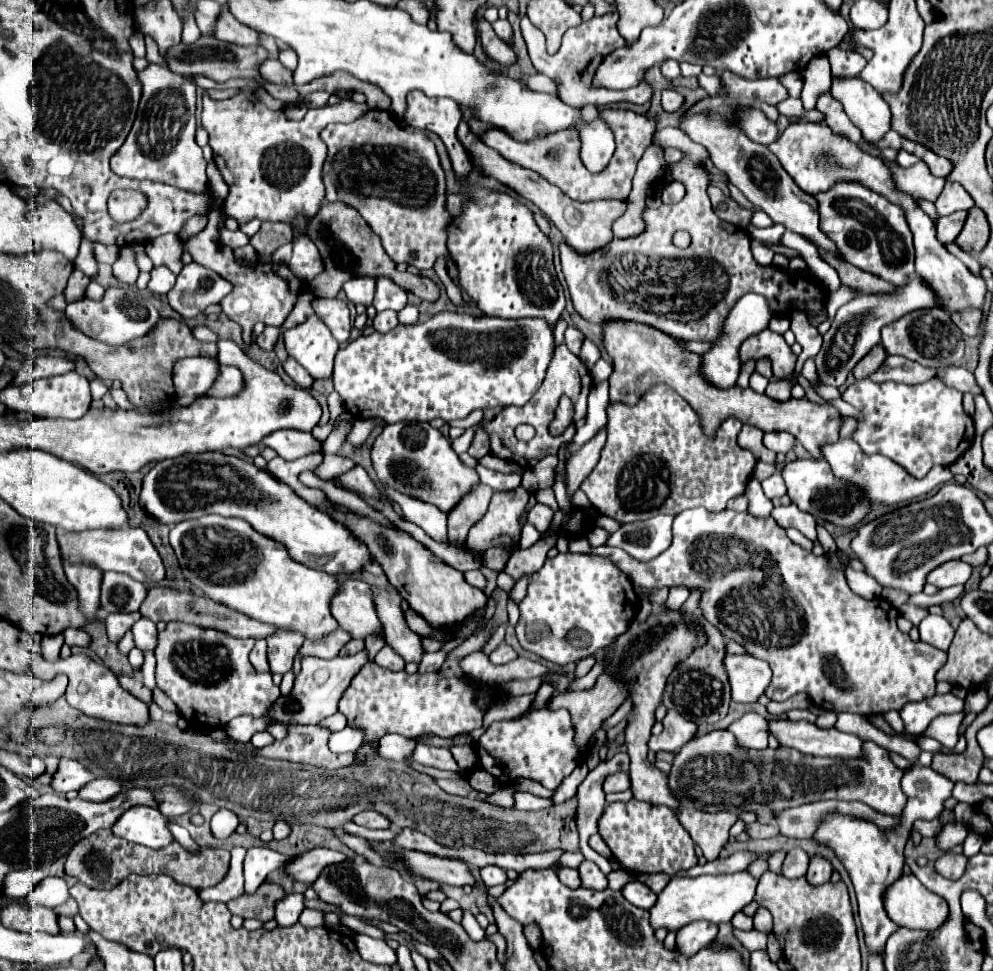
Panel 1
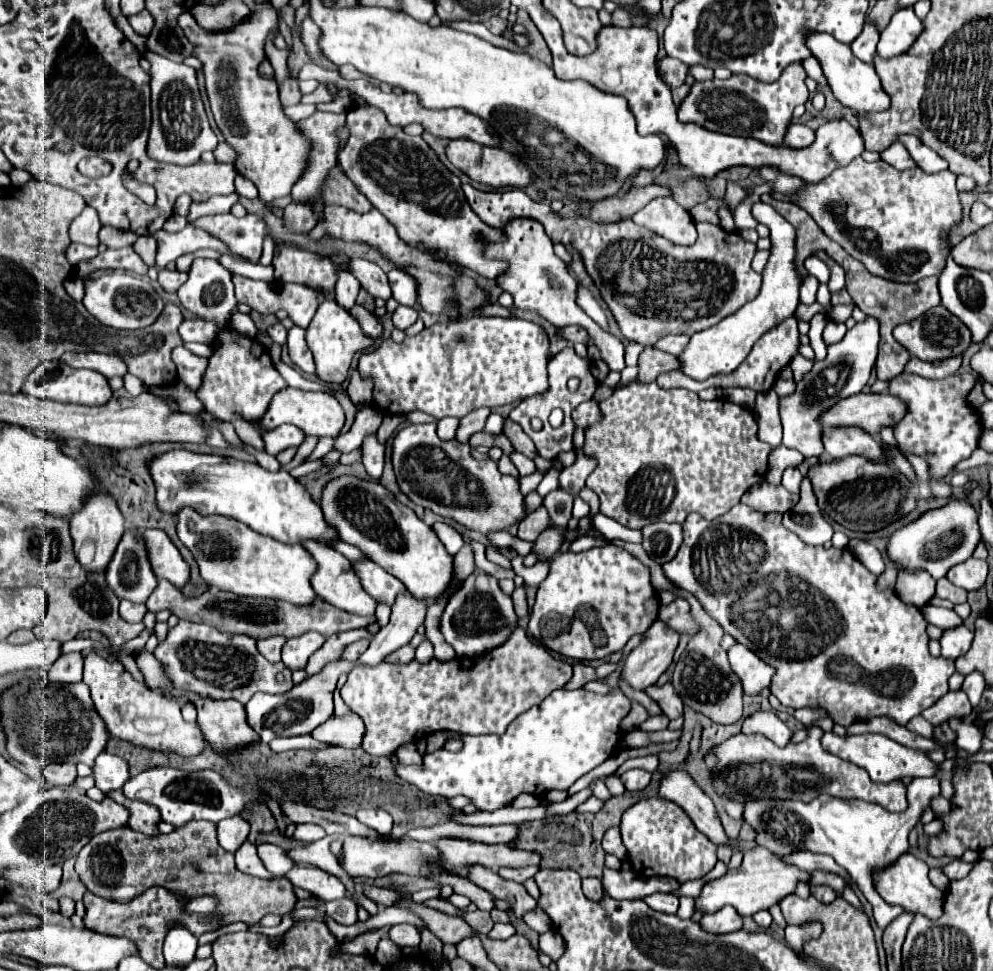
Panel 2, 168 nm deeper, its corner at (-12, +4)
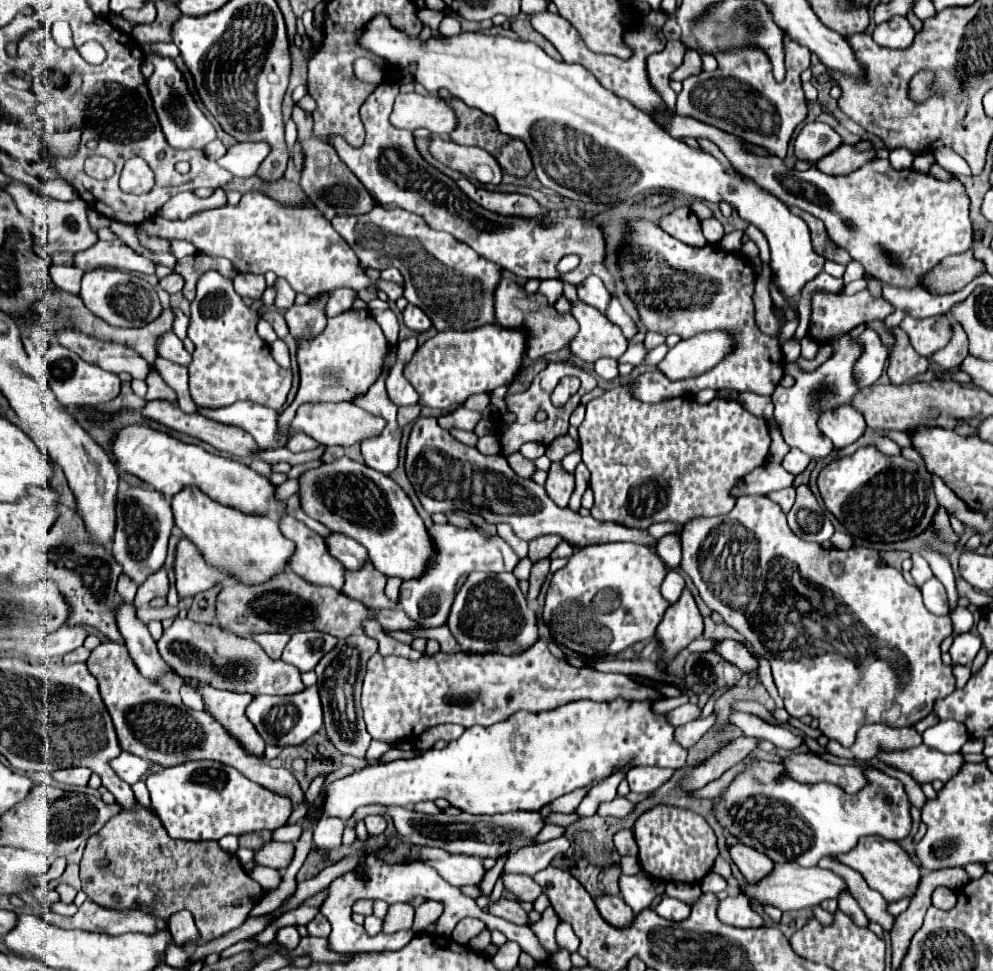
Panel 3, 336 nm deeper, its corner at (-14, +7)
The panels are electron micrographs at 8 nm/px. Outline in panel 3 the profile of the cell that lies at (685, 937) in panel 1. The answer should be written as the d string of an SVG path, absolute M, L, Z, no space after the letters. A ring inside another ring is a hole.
M742 894L728 896L726 900L722 900L718 904L718 912L716 914L718 914L718 920L722 924L728 924L728 926L736 926L736 928L762 926L762 918L750 908L750 902Z

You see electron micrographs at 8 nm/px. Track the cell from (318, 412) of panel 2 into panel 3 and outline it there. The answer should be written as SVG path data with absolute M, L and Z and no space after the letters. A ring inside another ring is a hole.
M310 402L298 408L290 426L292 430L304 432L324 446L350 446L362 442L362 438L376 436L378 432L382 432L386 422L382 418L374 418L366 414L362 408L354 406L352 402L316 402L316 404Z

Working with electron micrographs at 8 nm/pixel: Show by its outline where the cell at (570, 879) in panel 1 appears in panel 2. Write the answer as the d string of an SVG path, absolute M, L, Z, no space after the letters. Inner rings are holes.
M582 879L582 889L584 889L584 895L594 901L598 901L606 895L606 891L598 879Z

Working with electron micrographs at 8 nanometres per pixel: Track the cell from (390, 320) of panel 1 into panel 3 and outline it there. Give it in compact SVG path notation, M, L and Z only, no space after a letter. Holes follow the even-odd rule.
M408 304L406 310L402 312L402 316L404 316L404 324L406 324L410 330L414 330L414 332L422 332L422 330L428 330L428 328L432 326L430 318L428 318L418 306Z

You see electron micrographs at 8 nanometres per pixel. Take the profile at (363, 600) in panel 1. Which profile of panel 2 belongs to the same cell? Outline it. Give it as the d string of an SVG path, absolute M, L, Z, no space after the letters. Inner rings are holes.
M304 541L302 547L312 555L312 559L316 559L316 575L312 575L310 583L312 589L316 591L318 597L326 599L328 603L332 603L338 609L350 611L354 615L374 615L376 609L376 601L362 589L360 579L356 577L356 573L352 571L352 565L348 563L348 559L344 555L340 555L338 551L334 551L332 547L320 543L320 541Z

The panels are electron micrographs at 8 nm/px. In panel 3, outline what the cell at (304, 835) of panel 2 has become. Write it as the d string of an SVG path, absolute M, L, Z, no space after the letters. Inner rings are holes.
M322 816L314 828L314 844L324 850L338 848L342 844L342 832L344 832L344 820Z

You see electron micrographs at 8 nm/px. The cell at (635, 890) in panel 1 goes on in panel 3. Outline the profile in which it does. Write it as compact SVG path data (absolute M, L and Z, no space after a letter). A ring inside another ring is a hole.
M662 896L662 900L658 902L658 906L654 910L658 916L662 916L666 920L684 920L686 916L690 916L690 906L680 902L678 898L670 898L670 896Z

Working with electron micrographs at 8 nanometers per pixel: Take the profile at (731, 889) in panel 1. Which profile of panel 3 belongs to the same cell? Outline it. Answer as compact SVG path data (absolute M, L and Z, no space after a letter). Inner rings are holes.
M780 862L780 864L774 864L770 874L766 874L762 880L758 880L754 884L746 882L740 892L744 896L760 902L762 906L776 906L782 912L786 912L786 910L810 908L810 906L820 904L822 900L828 900L828 898L838 898L838 892L842 892L842 888L846 888L844 880L830 870L822 870L818 866L804 868L794 862Z

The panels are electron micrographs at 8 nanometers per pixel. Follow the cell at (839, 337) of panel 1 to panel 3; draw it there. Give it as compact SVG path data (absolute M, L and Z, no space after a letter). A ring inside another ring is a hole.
M848 334L830 338L830 346L832 346L832 356L812 372L802 370L798 366L798 362L786 362L786 370L794 378L794 386L792 388L778 386L772 394L774 416L780 424L784 442L790 448L798 448L816 460L826 458L834 450L830 440L826 436L822 436L822 430L818 428L818 418L822 416L822 412L848 404L852 400L852 396L858 392L858 380L854 374L854 366L858 362L858 358L862 356L862 346L858 342L854 342Z

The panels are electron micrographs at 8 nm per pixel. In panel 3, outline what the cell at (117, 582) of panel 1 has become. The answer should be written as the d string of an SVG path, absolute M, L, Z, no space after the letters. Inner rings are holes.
M122 486L116 500L116 534L112 542L112 556L122 566L122 574L140 586L152 572L160 570L166 558L170 530L174 526L170 504L162 494L148 486Z

